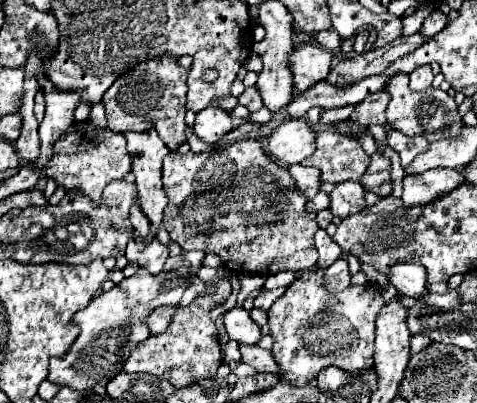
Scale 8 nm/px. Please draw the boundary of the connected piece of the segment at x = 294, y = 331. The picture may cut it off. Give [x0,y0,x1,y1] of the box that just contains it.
[268,271,382,387]

